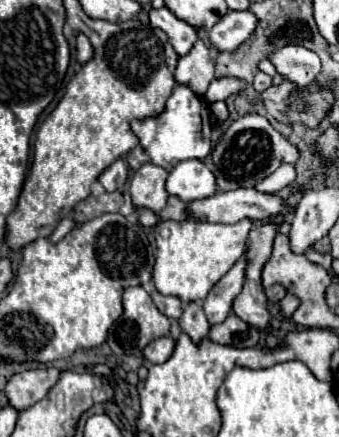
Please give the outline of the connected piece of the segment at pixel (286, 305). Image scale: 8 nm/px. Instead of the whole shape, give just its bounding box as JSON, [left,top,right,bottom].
[280,293,300,317]

